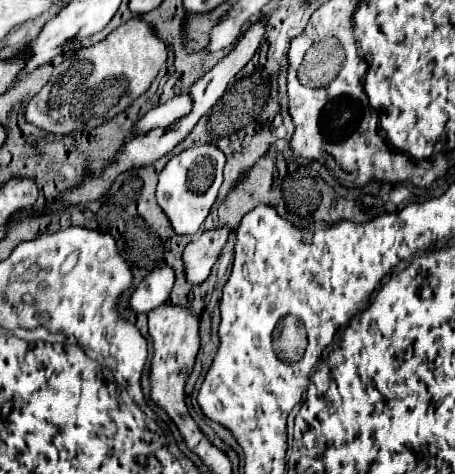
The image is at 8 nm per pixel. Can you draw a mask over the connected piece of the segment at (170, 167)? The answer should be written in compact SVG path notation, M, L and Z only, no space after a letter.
M202 144L198 148L192 148L174 156L160 172L158 186L156 186L156 202L162 208L162 212L168 216L170 228L176 236L192 238L200 232L200 226L204 224L216 200L218 188L222 184L224 162L226 158L218 148L214 148L212 144Z

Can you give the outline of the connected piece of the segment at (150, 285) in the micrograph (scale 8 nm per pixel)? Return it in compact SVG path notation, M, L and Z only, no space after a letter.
M158 268L150 272L132 292L126 308L130 312L138 314L148 314L160 304L164 304L170 296L174 284L174 272L170 268Z

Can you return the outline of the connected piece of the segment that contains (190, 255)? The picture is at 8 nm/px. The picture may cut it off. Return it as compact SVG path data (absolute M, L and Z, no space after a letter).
M228 228L208 230L200 232L198 238L194 238L186 246L182 262L184 262L184 276L190 286L198 286L210 276L212 266L216 264L226 240L228 240Z

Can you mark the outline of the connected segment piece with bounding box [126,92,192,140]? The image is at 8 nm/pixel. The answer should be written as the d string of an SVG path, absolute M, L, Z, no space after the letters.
M188 92L178 94L172 100L168 100L166 104L162 104L158 108L152 108L144 118L140 118L136 122L132 134L126 140L146 136L148 132L152 132L156 128L168 130L172 124L176 124L178 120L186 118L190 112L192 112L192 98L190 98L190 94Z

